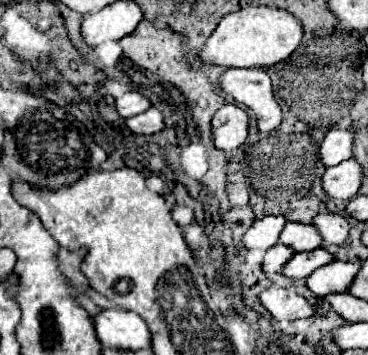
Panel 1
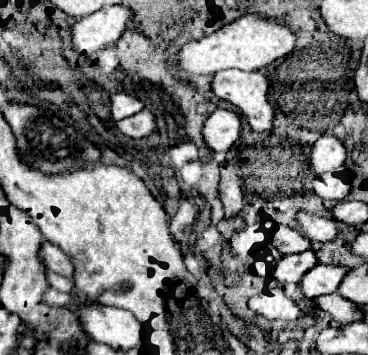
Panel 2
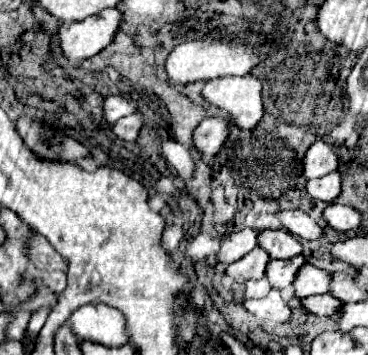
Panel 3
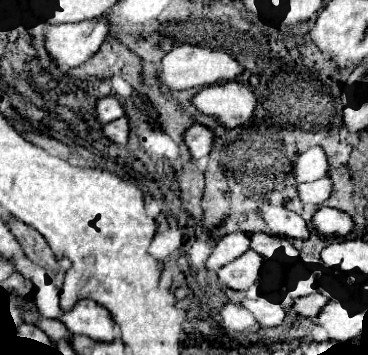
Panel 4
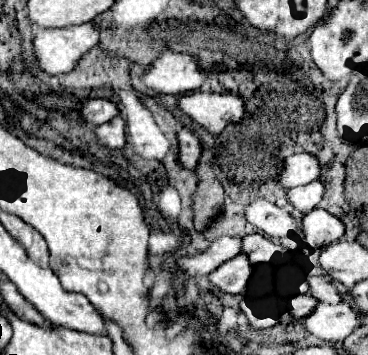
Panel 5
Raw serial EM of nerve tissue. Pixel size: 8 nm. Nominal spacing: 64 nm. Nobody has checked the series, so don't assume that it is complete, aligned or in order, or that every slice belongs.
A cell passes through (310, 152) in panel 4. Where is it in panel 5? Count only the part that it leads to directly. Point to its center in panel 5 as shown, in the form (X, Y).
(302, 169)

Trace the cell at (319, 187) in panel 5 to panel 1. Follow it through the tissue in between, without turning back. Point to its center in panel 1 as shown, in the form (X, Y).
(343, 183)

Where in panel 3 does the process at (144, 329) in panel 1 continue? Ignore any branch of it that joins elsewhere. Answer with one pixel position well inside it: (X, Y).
(100, 324)

